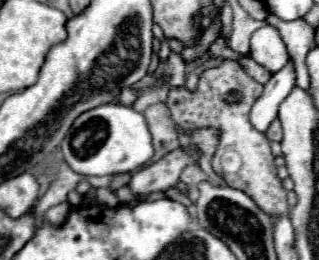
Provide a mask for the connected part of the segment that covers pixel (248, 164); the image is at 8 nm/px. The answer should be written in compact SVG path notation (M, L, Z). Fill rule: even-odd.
M224 60L222 66L210 68L200 76L200 84L198 84L196 92L190 92L186 88L172 88L168 94L166 106L170 108L172 120L176 122L178 128L188 128L188 130L208 128L208 126L218 128L220 144L218 144L218 150L212 160L214 172L220 174L228 186L246 192L260 206L260 210L264 210L270 218L278 218L278 216L288 216L289 214L287 190L284 190L284 186L276 174L276 166L268 164L268 168L264 168L264 160L258 160L260 164L256 168L254 156L264 156L264 150L270 150L270 142L282 140L282 126L280 126L280 120L276 118L264 136L248 122L250 108L258 100L260 94L262 94L262 84L258 84L254 78L250 78L238 62ZM232 90L238 90L242 94L240 102L234 102L234 104L226 102L226 98Z

